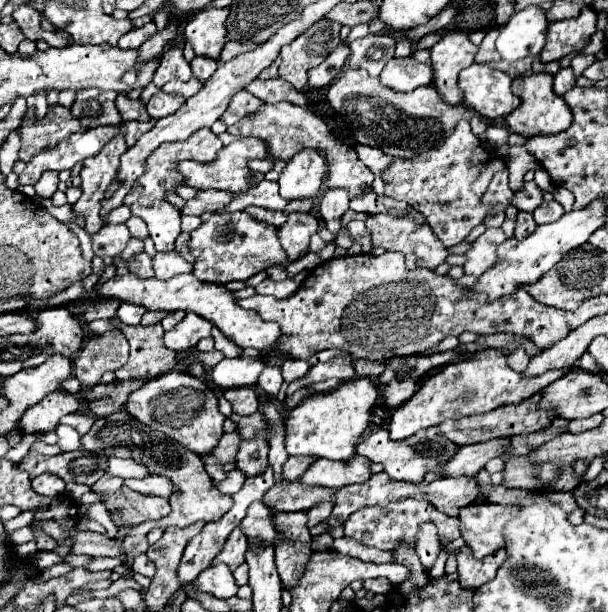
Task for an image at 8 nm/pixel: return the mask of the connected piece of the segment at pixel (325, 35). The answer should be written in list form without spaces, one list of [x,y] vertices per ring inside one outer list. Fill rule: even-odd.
[[[327,19],[317,21],[305,33],[301,33],[293,43],[281,49],[281,65],[277,75],[289,81],[293,87],[303,89],[307,85],[307,71],[325,61],[325,57],[341,43],[339,23],[329,23]]]

